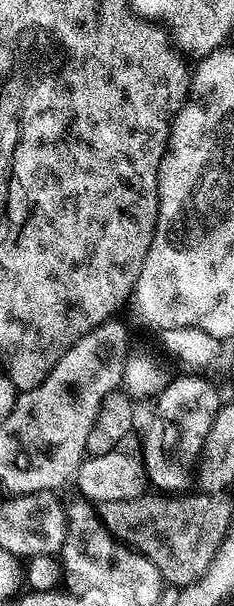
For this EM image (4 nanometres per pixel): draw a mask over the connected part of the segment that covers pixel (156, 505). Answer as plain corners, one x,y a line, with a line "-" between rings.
141,495
134,499
103,502
98,509
100,520
125,545
131,547
135,552
141,553
150,563
154,563
154,567
158,567
158,571
169,586
183,587
194,584
207,571
208,564
212,562
216,554
218,533
216,537
215,507
199,505
192,497
180,497
184,495
148,496

